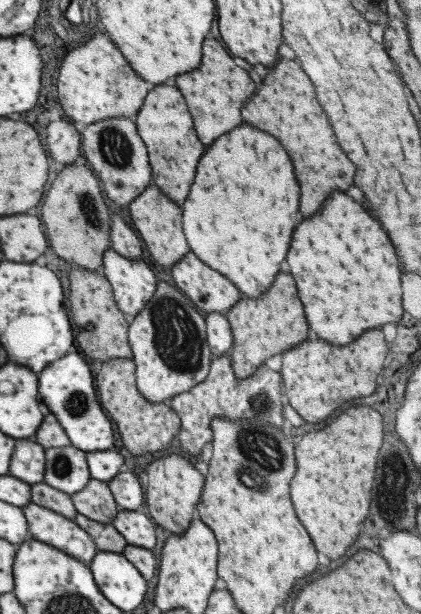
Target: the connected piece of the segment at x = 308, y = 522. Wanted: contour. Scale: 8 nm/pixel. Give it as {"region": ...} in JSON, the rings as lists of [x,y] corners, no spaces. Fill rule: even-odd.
{"region":[[[352,406],[346,408],[336,420],[332,420],[330,424],[322,426],[320,430],[314,430],[314,432],[308,432],[302,436],[302,440],[296,444],[294,448],[294,456],[296,456],[296,474],[292,476],[290,480],[290,500],[292,500],[292,506],[294,506],[294,512],[296,512],[296,518],[302,522],[304,530],[310,534],[310,540],[314,544],[314,548],[318,552],[322,552],[324,556],[328,558],[337,559],[338,556],[342,556],[346,552],[346,548],[354,542],[356,534],[358,534],[358,524],[366,518],[368,514],[368,506],[370,506],[370,486],[372,486],[372,480],[374,480],[374,462],[376,462],[376,454],[378,454],[378,448],[380,448],[380,442],[382,442],[382,418],[376,410],[366,410],[366,406]]]}

